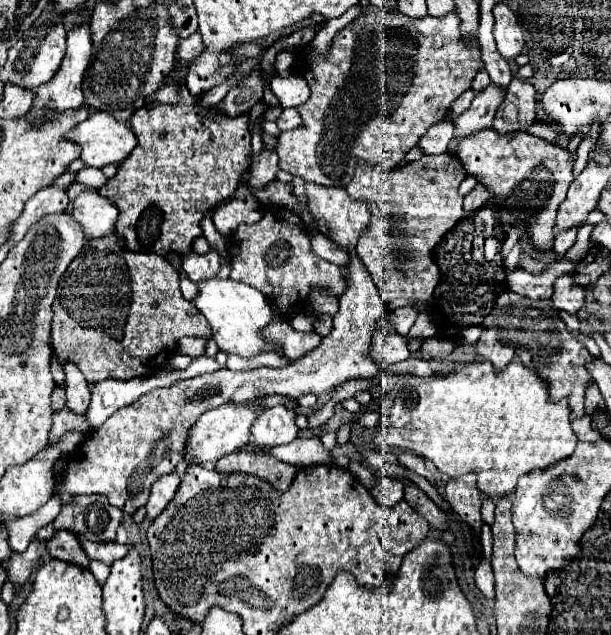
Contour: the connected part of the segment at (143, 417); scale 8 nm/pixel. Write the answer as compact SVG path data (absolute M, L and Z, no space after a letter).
M349 250L347 264L347 288L339 298L339 312L333 318L333 332L321 338L321 344L285 368L257 368L247 372L217 370L199 374L195 378L179 380L169 388L157 388L141 396L137 402L117 410L97 432L89 434L81 448L69 454L67 474L61 488L63 504L77 494L105 494L109 502L121 508L125 514L133 514L149 498L151 484L167 474L175 472L185 462L185 440L189 440L189 428L203 412L225 404L227 400L245 402L261 394L287 394L301 398L305 394L325 394L351 378L389 378L389 376L431 376L431 366L421 358L401 360L389 368L373 364L369 360L369 344L373 344L373 332L383 318L383 300L369 276L369 270L361 264L355 250Z

